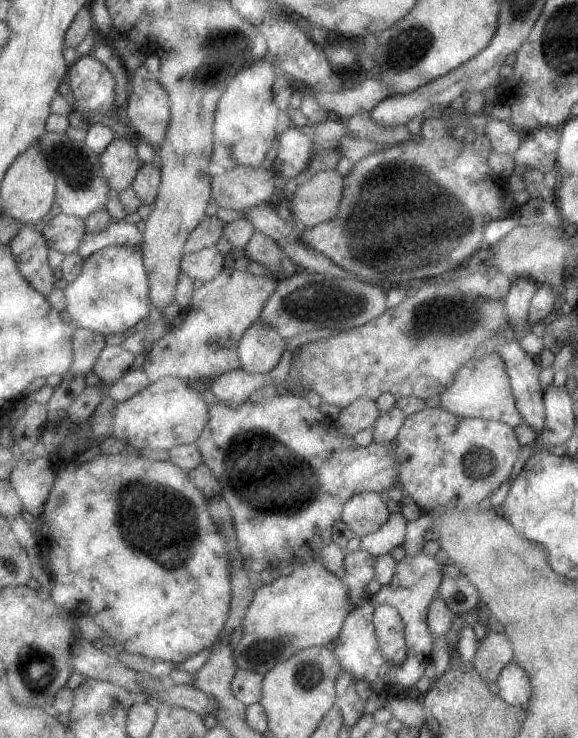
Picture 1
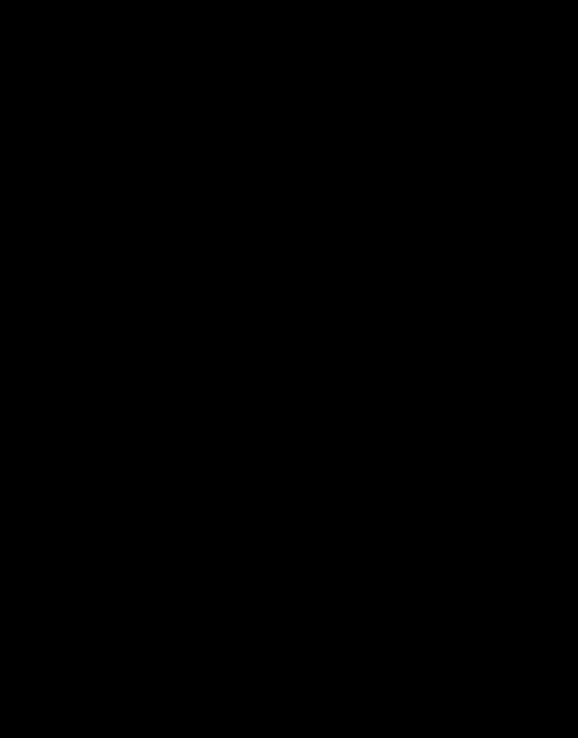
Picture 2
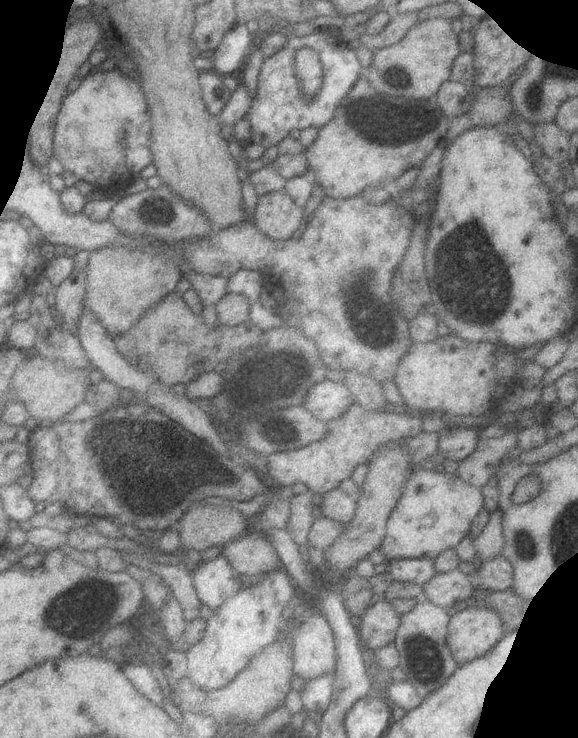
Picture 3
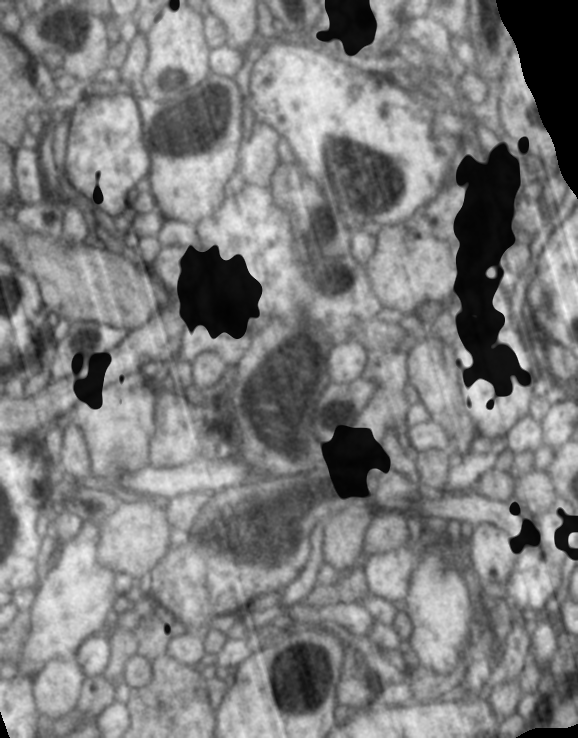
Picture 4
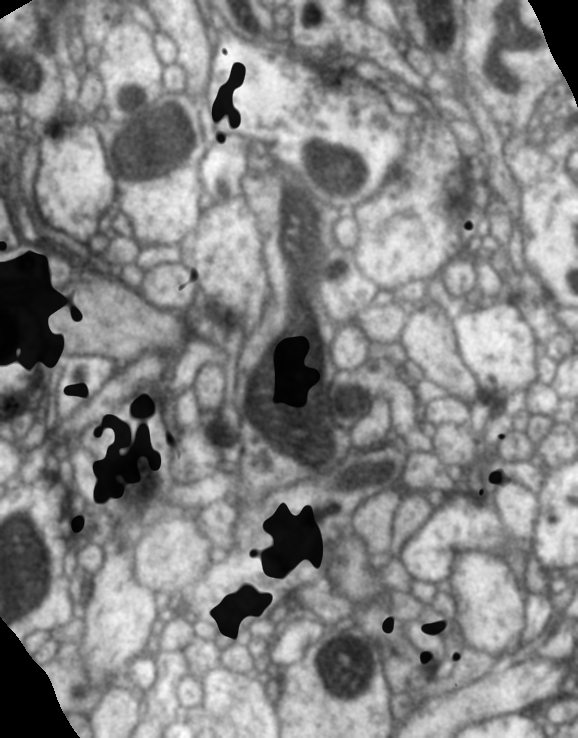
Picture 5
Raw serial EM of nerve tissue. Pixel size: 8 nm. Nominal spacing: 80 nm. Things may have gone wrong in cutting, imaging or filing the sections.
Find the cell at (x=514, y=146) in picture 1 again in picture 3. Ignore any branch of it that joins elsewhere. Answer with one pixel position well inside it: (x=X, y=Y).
(x=19, y=507)

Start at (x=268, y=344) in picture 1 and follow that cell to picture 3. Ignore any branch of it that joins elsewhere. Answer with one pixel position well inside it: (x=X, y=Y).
(x=326, y=399)

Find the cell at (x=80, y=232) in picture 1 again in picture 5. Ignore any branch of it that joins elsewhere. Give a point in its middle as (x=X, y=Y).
(x=567, y=381)

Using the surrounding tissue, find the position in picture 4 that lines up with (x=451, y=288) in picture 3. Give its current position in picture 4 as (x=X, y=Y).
(x=353, y=200)

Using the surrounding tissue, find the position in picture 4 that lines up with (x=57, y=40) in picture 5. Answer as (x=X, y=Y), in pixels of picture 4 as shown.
(x=112, y=8)

